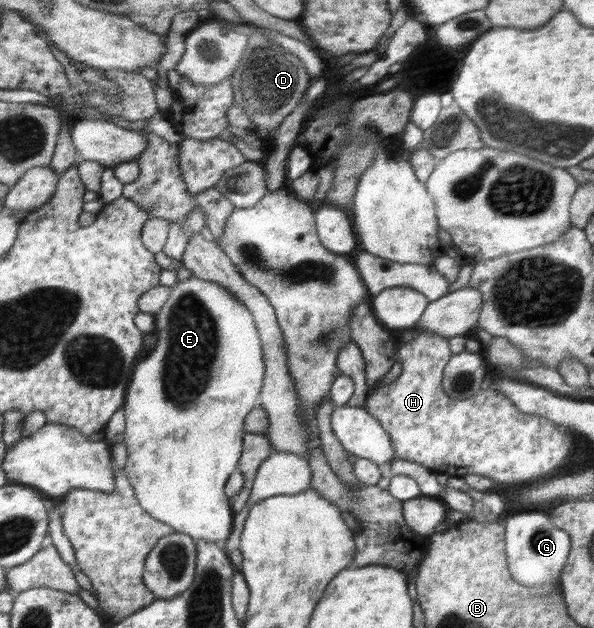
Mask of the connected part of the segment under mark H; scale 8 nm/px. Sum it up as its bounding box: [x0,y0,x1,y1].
[364,332,573,484]

